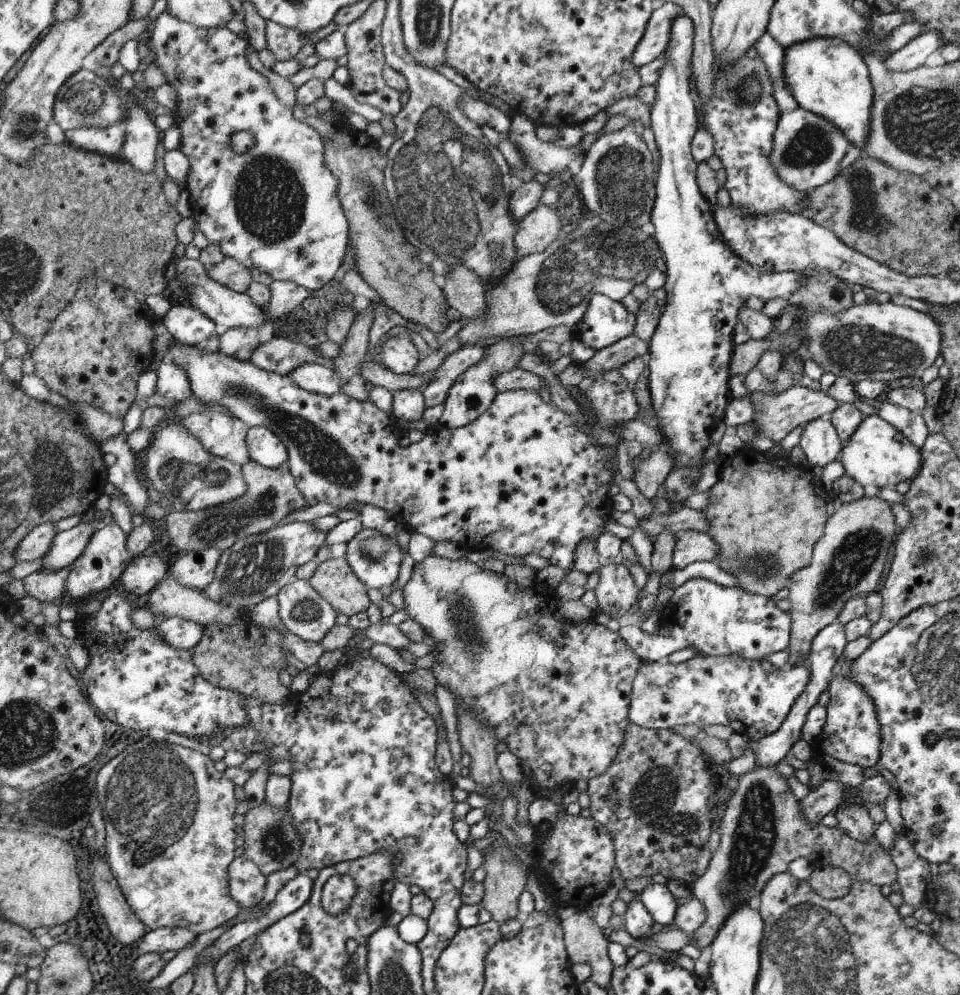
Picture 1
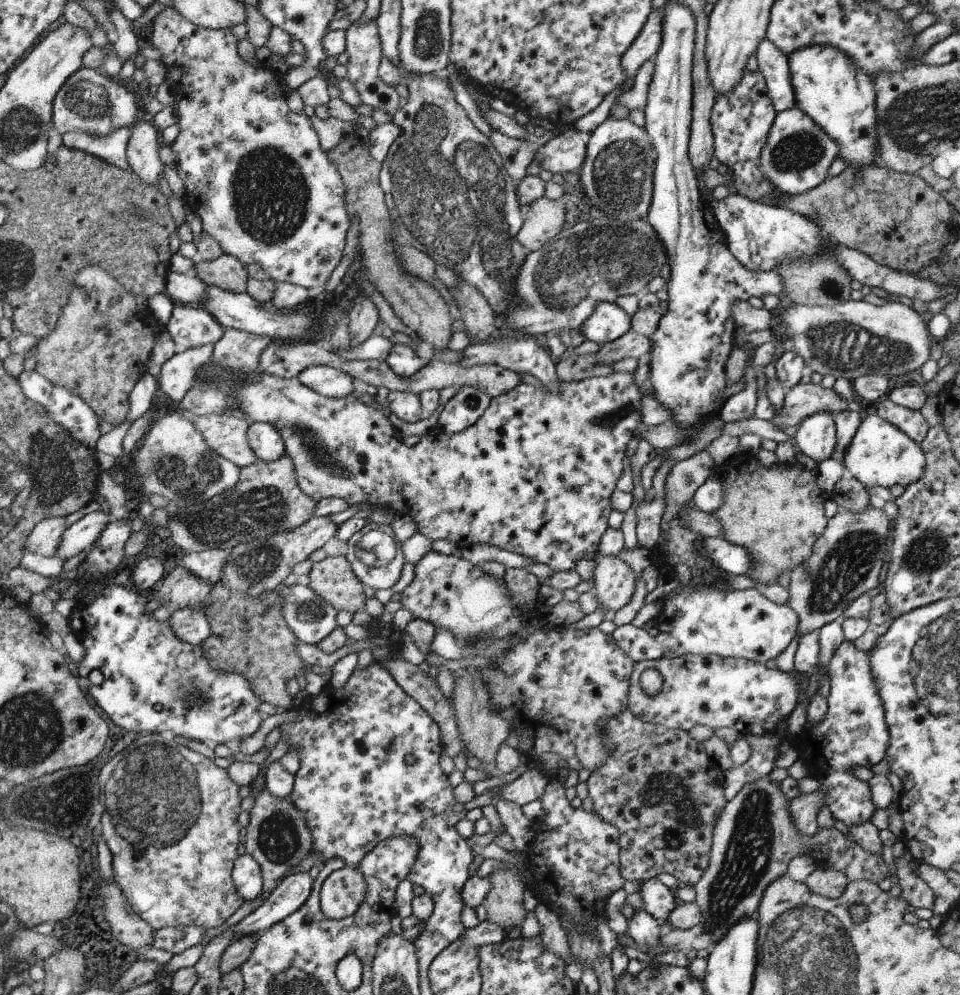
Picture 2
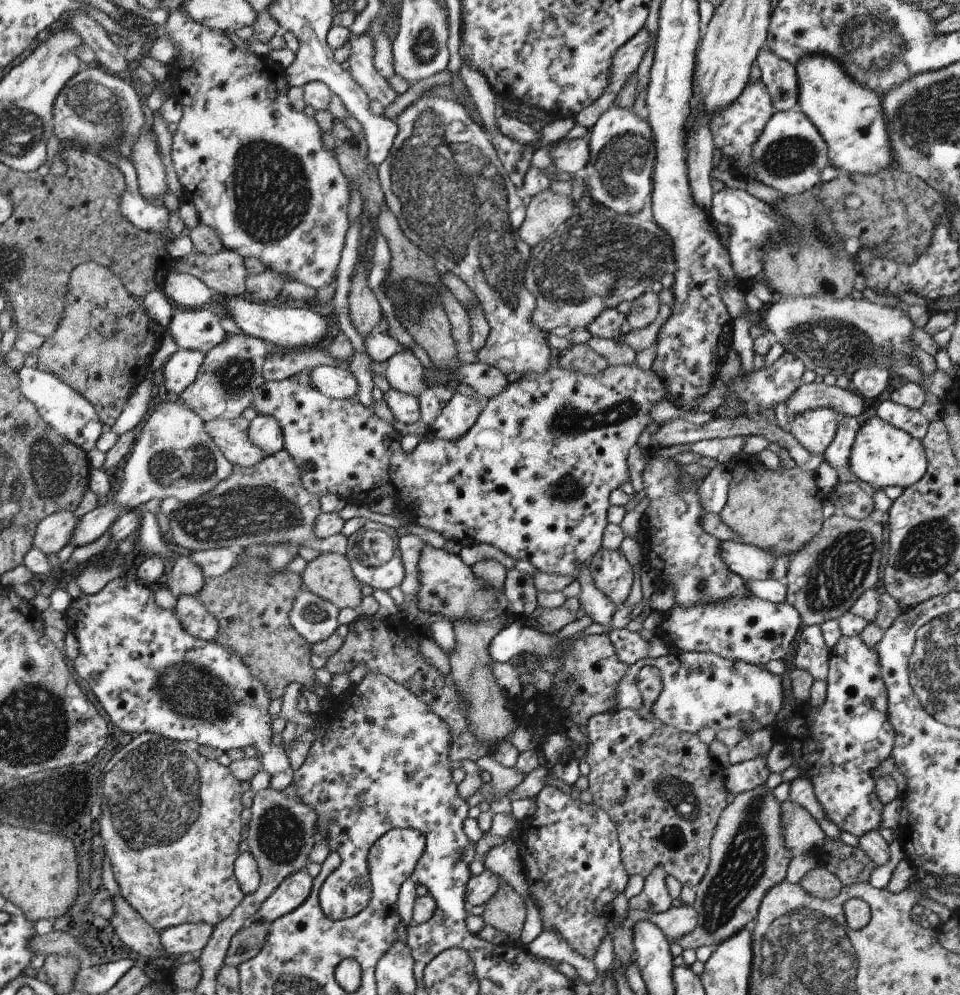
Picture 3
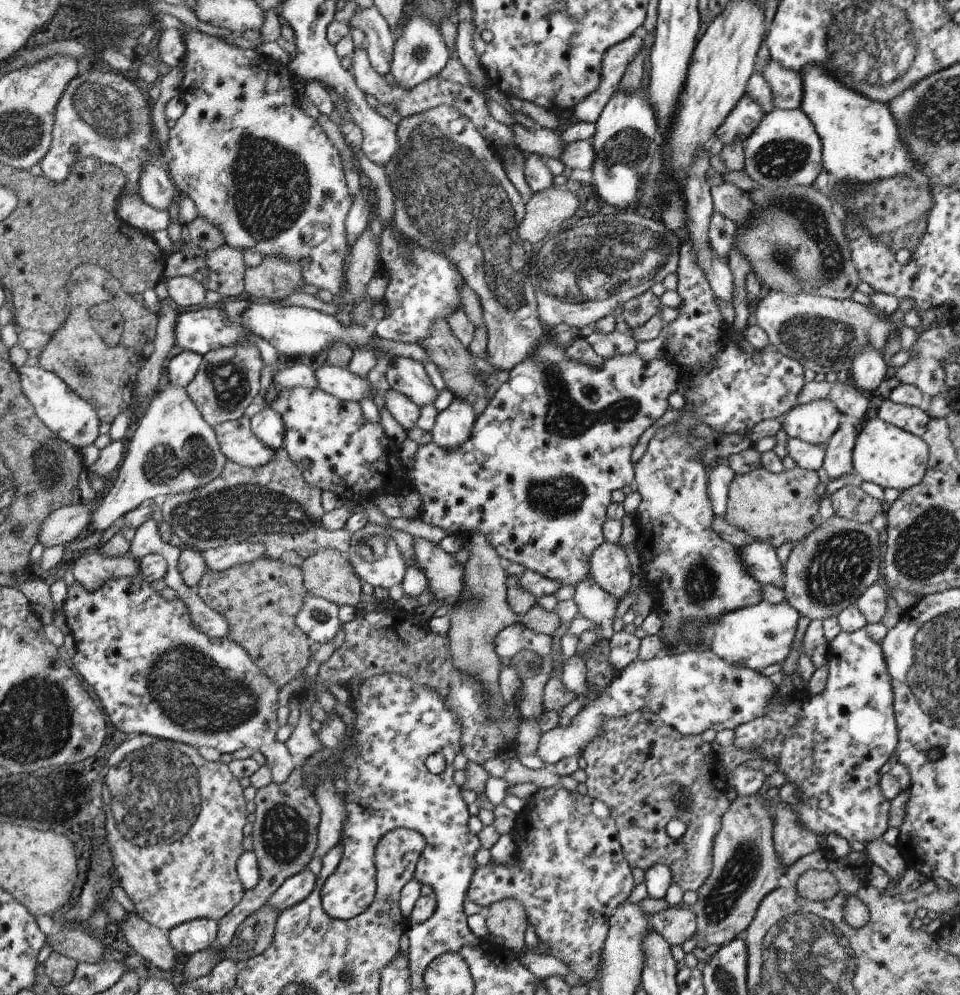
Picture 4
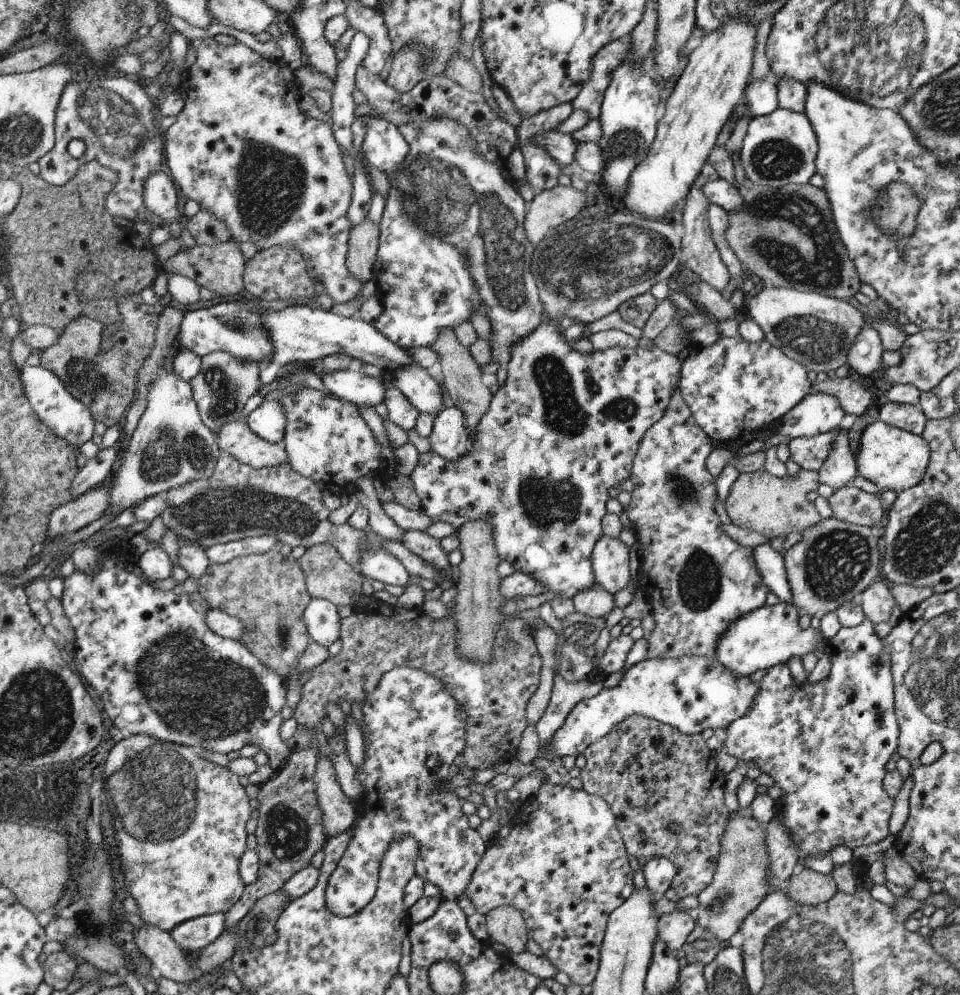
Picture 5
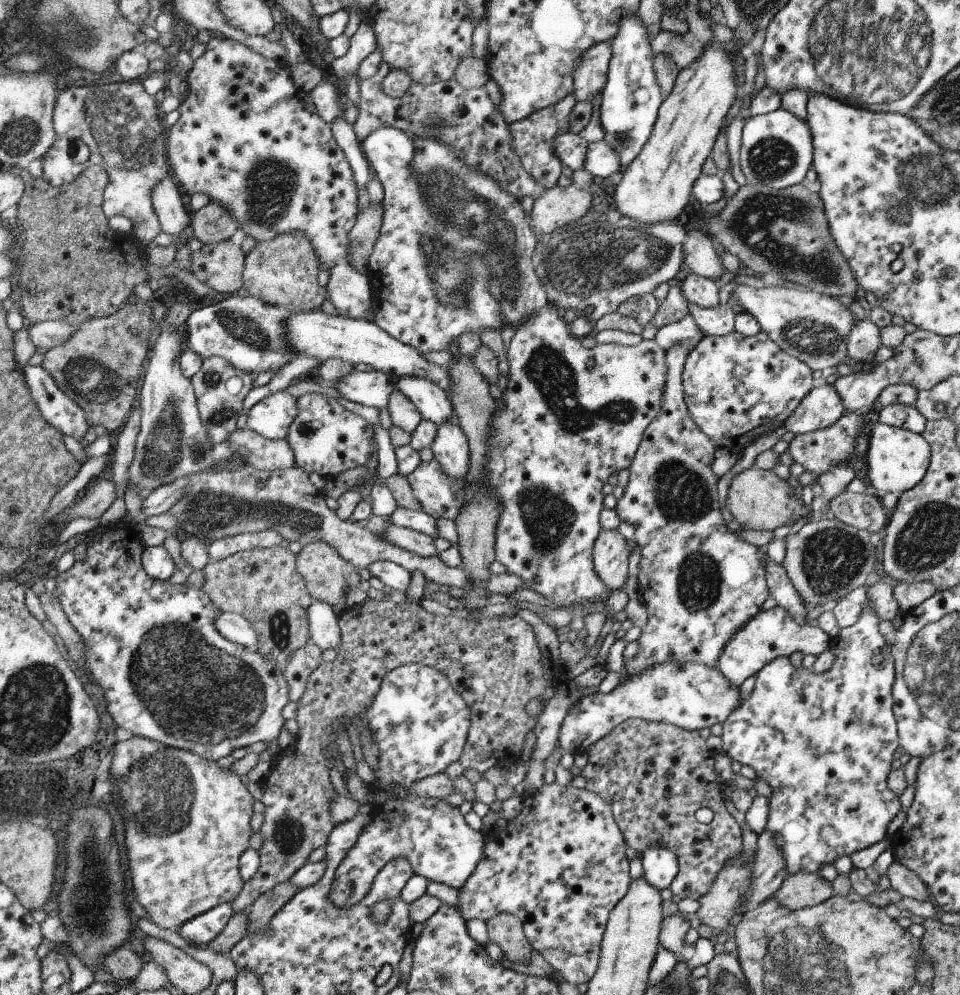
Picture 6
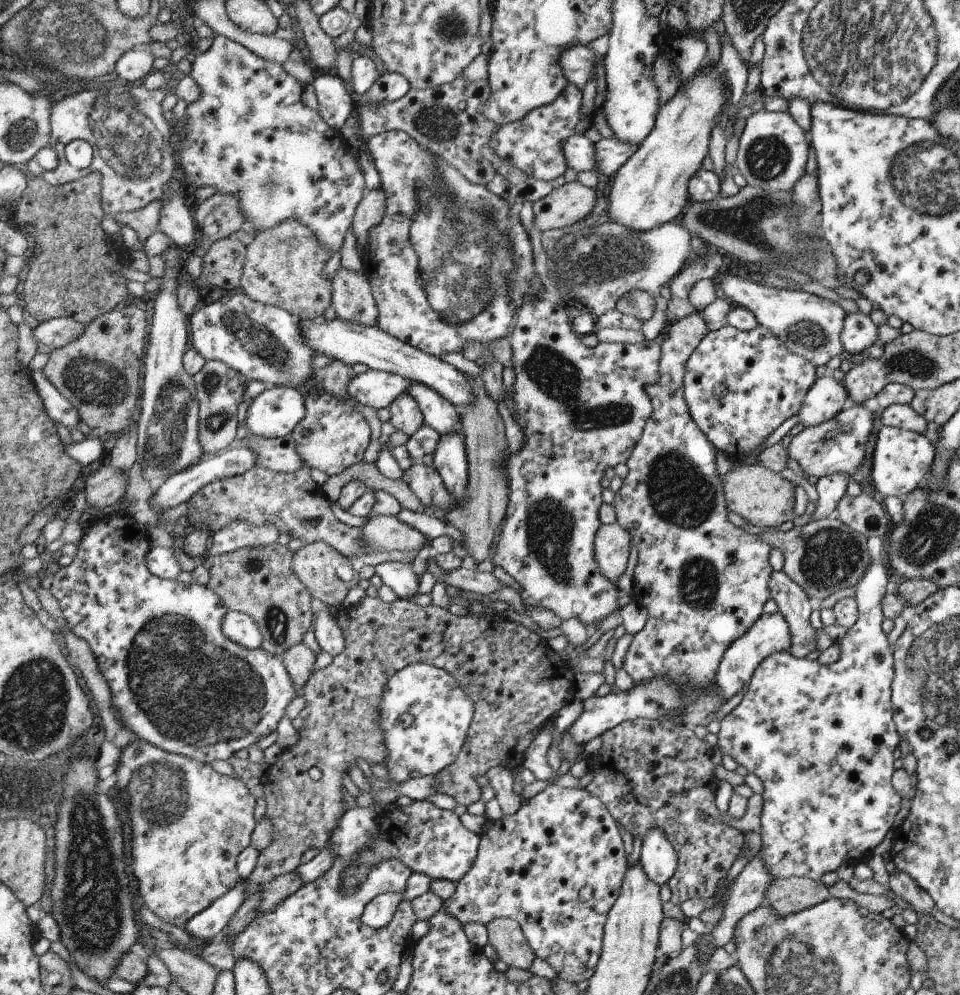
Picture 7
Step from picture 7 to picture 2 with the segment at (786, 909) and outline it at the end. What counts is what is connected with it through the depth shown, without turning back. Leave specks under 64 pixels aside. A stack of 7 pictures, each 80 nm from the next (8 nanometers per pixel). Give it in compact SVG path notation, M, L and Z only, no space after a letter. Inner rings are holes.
M821 862L804 883L813 893L835 899L842 896L849 880L842 871Z

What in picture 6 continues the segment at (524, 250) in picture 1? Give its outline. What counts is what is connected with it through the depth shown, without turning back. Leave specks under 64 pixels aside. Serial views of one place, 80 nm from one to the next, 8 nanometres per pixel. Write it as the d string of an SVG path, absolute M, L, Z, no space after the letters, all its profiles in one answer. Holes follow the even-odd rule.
M556 184L536 197L526 220L533 232L544 238L556 228L582 218L590 210L590 202L592 196L588 191L574 184L567 187Z

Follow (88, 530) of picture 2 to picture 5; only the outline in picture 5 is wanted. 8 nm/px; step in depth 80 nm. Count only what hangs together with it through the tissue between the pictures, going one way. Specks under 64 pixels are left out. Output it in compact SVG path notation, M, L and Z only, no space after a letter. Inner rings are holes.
M161 365L156 380L150 384L147 406L115 473L110 489L110 508L105 514L118 516L126 508L133 509L134 504L160 492L210 478L219 462L218 436L204 424L191 384L174 370L168 372Z

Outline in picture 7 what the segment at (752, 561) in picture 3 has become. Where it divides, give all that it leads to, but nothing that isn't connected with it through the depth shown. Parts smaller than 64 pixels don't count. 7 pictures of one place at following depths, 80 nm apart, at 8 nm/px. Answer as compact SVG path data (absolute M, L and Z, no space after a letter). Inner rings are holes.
M783 570L772 571L768 581L770 599L775 600L780 614L785 616L791 632L789 652L796 658L804 658L815 650L815 628L810 624L810 613L816 602Z

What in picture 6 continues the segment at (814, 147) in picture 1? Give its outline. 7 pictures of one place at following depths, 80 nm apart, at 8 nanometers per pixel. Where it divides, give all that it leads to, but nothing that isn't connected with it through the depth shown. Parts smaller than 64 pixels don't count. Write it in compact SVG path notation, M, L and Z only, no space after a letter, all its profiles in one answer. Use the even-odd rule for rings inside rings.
M782 108L765 115L750 116L742 131L740 163L748 185L765 185L776 190L806 182L806 172L813 162L813 140L808 123Z

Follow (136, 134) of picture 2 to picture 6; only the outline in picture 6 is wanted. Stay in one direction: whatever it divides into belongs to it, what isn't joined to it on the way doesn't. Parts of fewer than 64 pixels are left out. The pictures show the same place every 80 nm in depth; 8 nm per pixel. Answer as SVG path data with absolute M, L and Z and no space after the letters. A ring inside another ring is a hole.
M172 176L162 179L151 192L152 204L158 215L161 230L186 240L191 223L188 210L184 209L182 191Z

